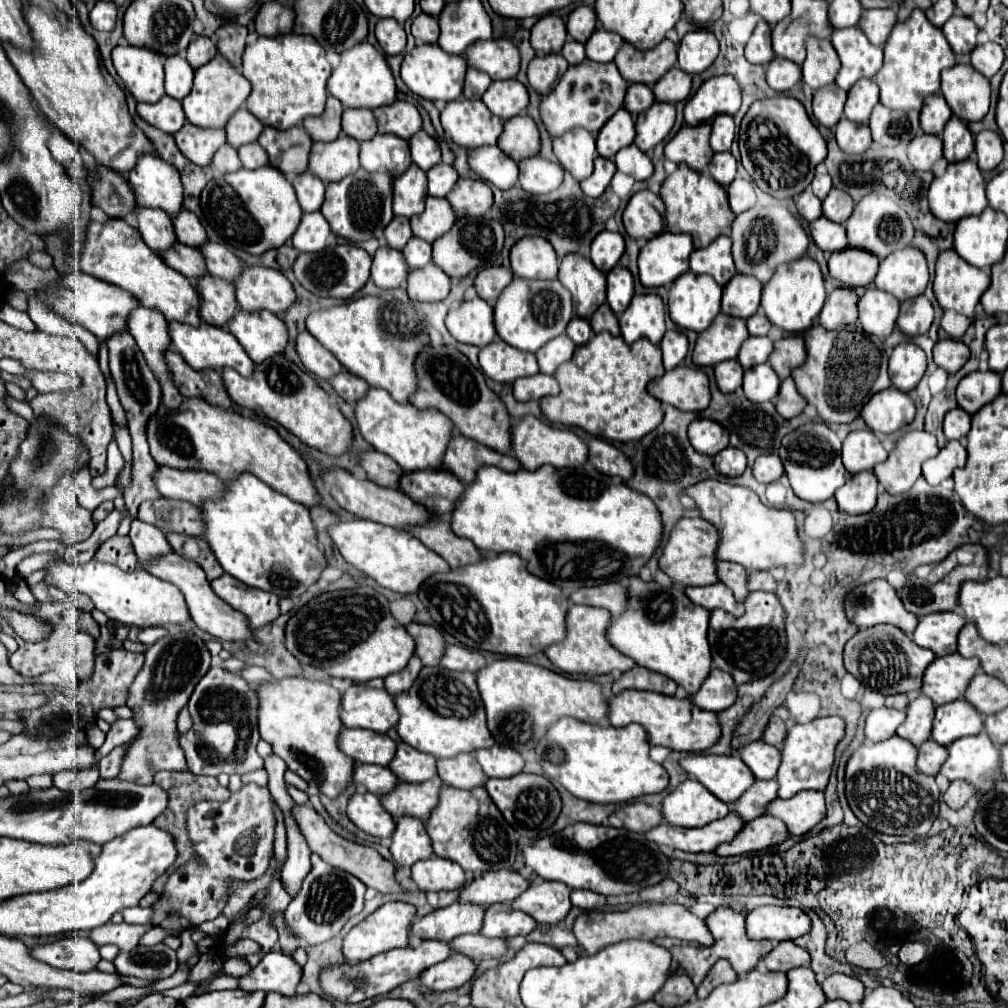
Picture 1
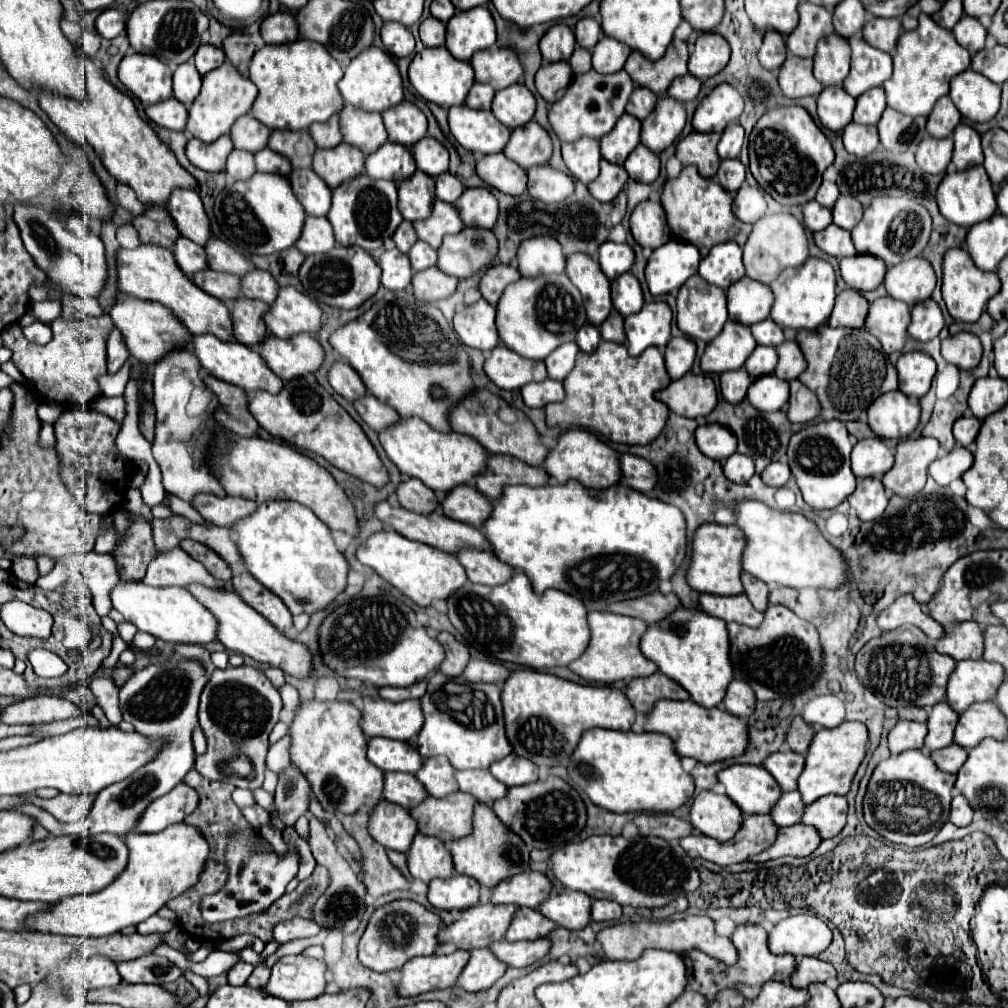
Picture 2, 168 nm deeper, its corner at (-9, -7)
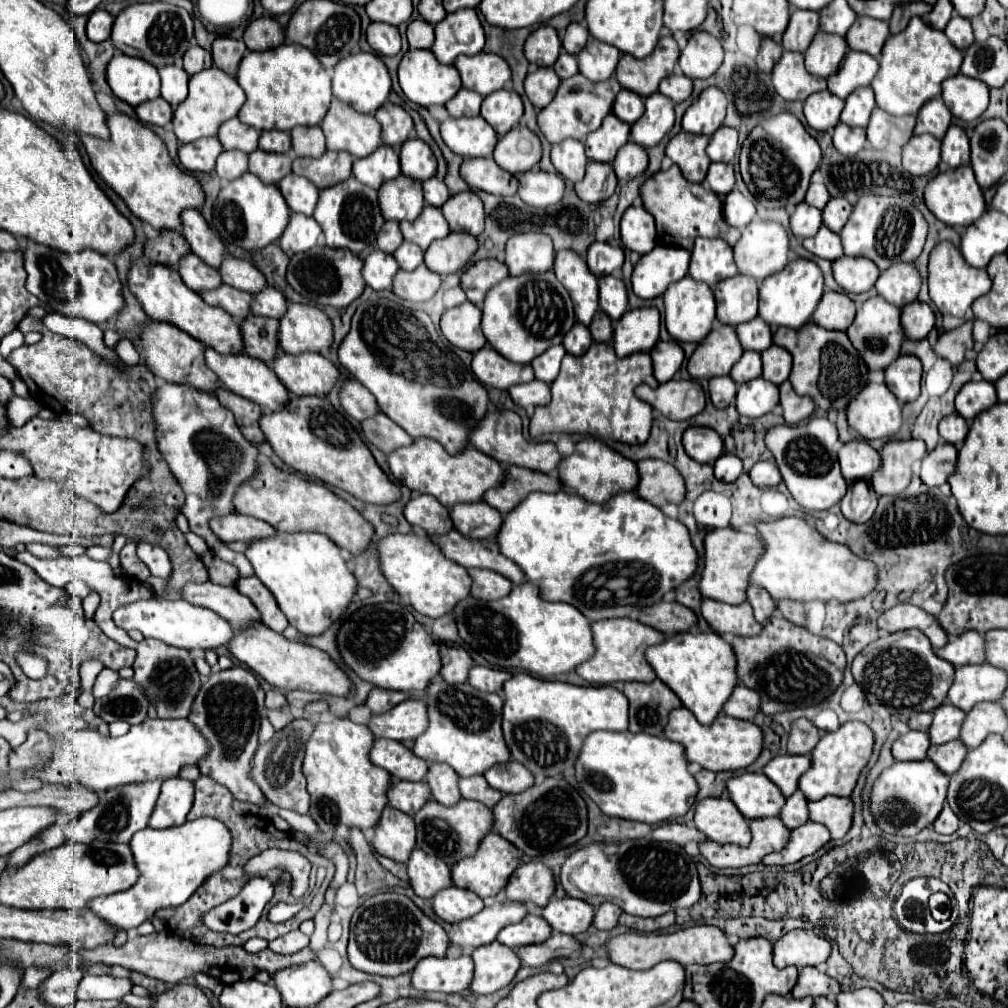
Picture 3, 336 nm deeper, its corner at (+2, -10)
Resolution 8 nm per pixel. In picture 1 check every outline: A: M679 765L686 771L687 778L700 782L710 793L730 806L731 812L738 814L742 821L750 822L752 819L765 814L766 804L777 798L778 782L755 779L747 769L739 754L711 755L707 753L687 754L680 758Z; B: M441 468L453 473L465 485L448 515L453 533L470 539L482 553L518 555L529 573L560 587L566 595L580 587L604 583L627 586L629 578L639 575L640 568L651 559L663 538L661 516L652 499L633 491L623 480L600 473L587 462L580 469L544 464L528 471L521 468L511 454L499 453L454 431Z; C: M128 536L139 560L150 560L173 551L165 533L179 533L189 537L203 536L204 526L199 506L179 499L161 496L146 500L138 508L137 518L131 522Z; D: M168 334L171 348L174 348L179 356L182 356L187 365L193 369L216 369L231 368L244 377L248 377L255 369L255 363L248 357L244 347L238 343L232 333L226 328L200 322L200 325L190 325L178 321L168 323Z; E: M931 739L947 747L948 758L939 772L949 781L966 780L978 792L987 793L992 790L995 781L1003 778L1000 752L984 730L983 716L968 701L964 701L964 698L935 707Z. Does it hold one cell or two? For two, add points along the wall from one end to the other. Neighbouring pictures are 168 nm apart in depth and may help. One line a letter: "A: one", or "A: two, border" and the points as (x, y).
A: two, border (755, 779), (742, 793), (730, 807)
B: two, border (520, 468), (507, 471), (498, 466), (482, 465), (475, 472), (473, 478), (465, 485)
C: two, border (137, 518), (153, 524), (164, 534)
D: one
E: two, border (983, 730), (976, 734), (962, 736), (946, 746)

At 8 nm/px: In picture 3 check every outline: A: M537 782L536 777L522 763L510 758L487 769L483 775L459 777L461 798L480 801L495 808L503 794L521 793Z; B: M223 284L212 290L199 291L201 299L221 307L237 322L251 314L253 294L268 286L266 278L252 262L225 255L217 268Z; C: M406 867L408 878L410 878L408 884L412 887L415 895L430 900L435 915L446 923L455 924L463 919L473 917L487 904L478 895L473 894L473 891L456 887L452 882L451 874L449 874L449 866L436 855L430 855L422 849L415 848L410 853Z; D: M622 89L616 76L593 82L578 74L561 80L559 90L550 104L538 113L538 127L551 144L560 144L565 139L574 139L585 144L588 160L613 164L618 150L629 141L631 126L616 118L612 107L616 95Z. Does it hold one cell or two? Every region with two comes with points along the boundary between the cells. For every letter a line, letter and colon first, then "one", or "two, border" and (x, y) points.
A: two, border (483, 775), (486, 782), (502, 794)
B: two, border (223, 284), (229, 284), (252, 294)
C: two, border (452, 884), (441, 888), (430, 900)
D: two, border (611, 112), (584, 139), (584, 142)

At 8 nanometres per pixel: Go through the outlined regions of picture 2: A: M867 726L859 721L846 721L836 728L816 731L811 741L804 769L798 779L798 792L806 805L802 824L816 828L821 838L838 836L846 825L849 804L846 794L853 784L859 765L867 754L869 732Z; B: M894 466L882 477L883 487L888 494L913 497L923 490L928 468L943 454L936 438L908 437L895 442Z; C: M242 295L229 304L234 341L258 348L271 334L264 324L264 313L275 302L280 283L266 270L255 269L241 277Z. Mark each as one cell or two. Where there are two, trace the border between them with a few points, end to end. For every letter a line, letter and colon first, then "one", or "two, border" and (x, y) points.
A: two, border (845, 796), (828, 793), (806, 805)
B: one
C: two, border (242, 295), (252, 299), (261, 299), (270, 304)

